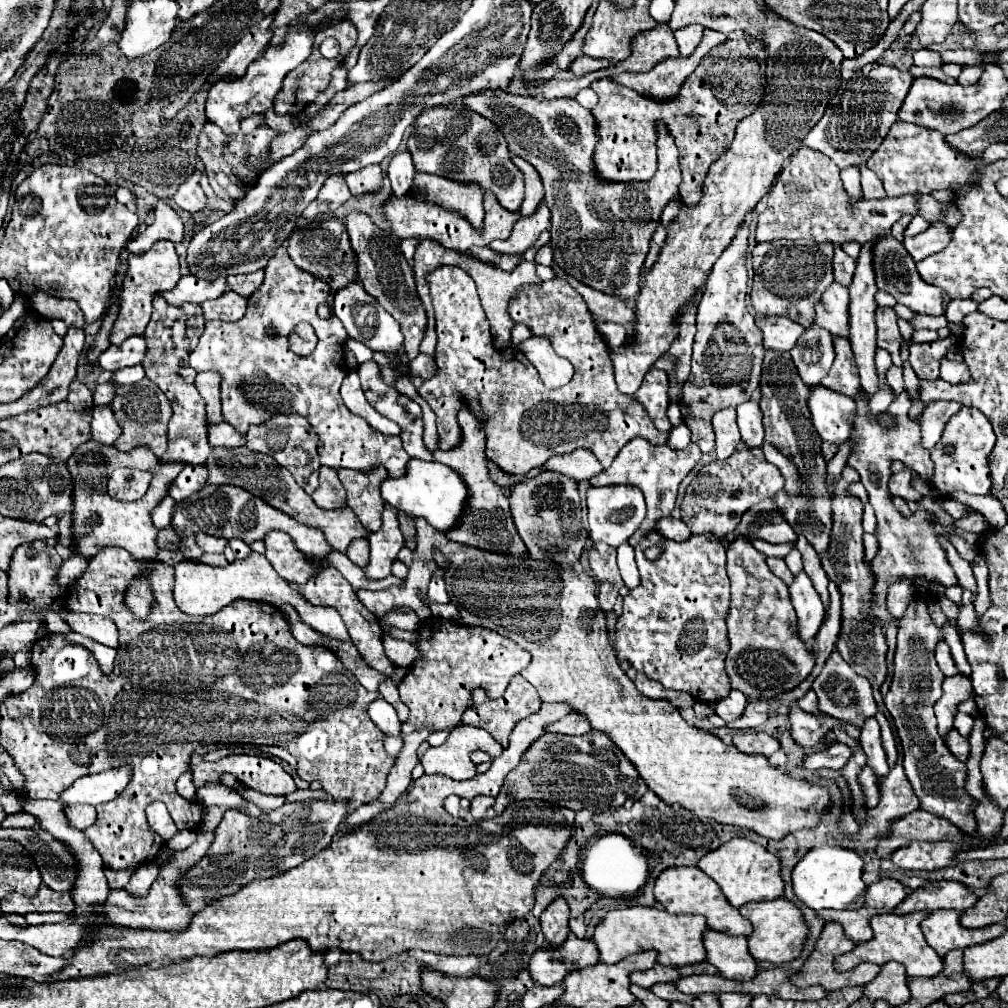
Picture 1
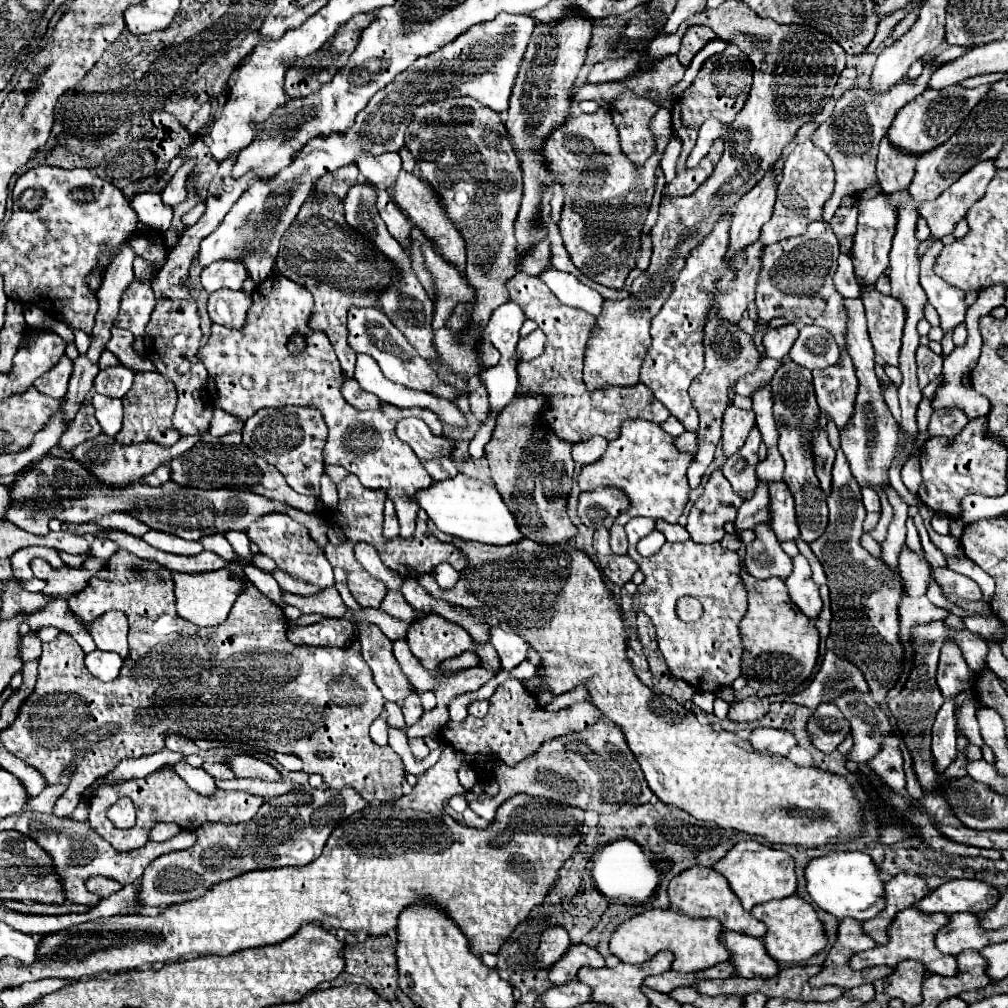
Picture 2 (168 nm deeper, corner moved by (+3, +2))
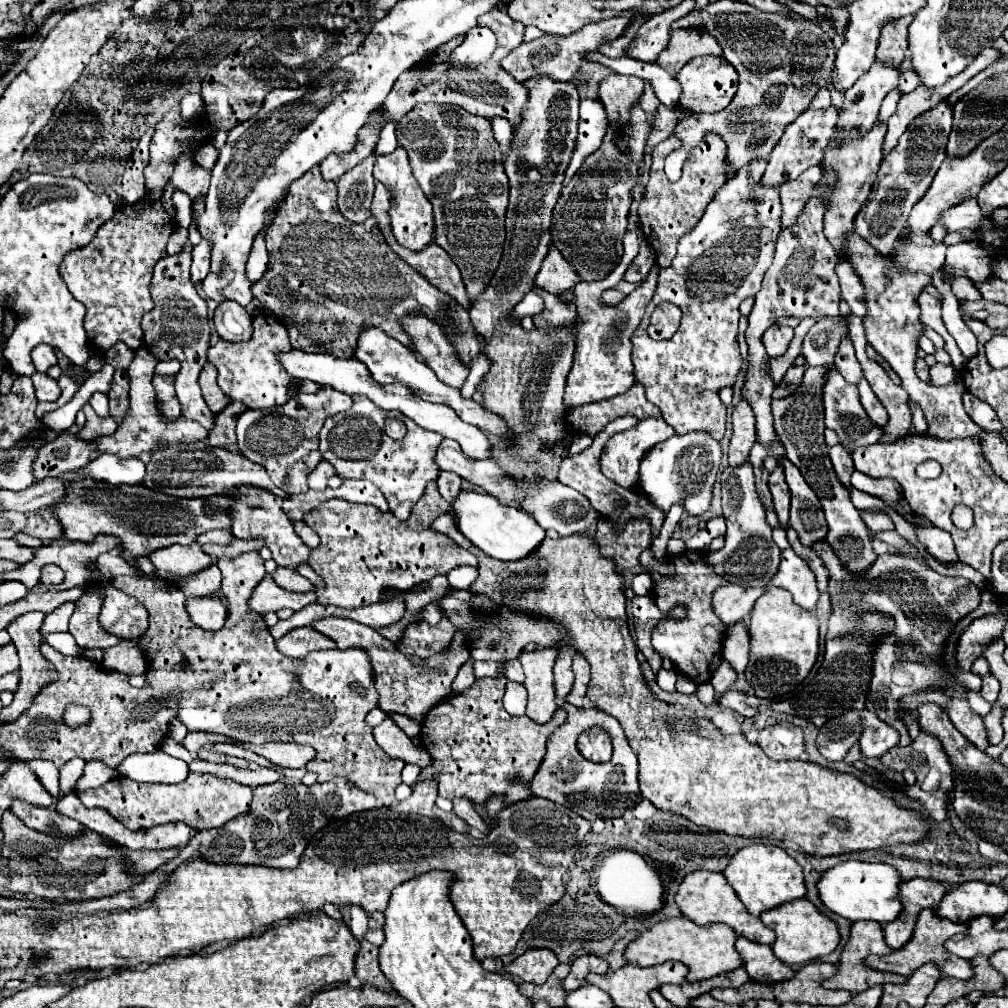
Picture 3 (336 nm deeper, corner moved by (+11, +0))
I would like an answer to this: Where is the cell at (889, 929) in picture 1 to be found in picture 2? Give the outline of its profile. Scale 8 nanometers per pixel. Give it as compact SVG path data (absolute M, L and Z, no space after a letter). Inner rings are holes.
M909 908L897 914L897 918L893 920L893 924L889 926L889 942L885 946L877 946L869 952L859 952L851 958L849 966L855 970L863 970L863 968L873 968L873 966L891 966L895 968L899 962L903 960L919 960L927 966L929 972L933 974L941 974L941 976L955 976L959 966L955 956L947 956L941 954L935 946L935 936L937 932L949 924L949 916L947 914L927 914L927 912L919 912L917 908Z

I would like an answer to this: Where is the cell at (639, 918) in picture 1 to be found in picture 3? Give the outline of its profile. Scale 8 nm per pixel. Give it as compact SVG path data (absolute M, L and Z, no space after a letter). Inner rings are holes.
M669 918L669 920L661 920L657 924L653 924L651 928L643 930L637 938L633 938L623 956L627 962L637 964L637 966L655 966L667 960L679 960L683 962L689 972L687 972L687 982L697 982L697 980L705 980L729 970L739 968L743 962L735 950L735 940L737 934L723 924L705 924L699 926L691 920L683 918Z

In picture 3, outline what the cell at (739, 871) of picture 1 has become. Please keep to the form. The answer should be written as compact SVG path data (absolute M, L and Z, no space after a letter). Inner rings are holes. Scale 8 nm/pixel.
M749 844L741 848L721 874L727 878L739 900L753 916L759 916L761 912L775 908L783 902L791 902L805 896L801 866L783 848L773 844Z

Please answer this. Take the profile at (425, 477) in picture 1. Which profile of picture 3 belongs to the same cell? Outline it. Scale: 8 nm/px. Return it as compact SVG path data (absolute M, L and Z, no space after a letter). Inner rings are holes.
M459 490L455 502L451 502L451 514L457 520L459 532L471 540L477 548L497 560L519 560L525 558L539 542L545 538L545 530L525 512L515 510L513 506L501 504L495 496L475 492L475 490Z

